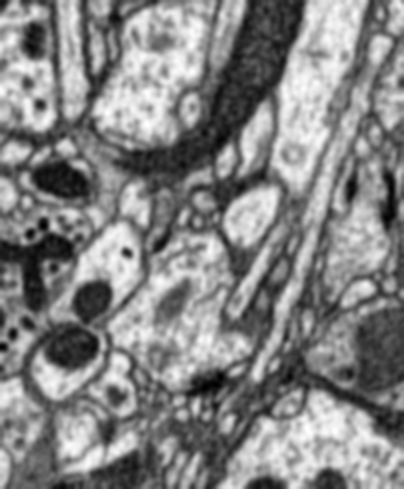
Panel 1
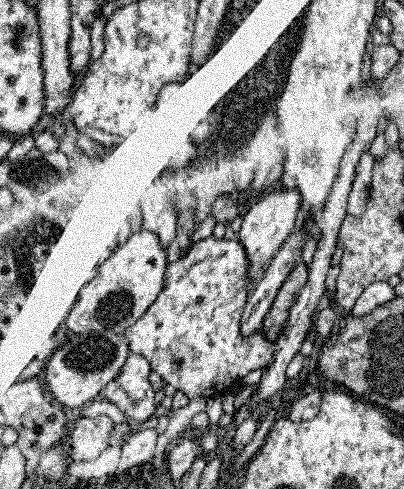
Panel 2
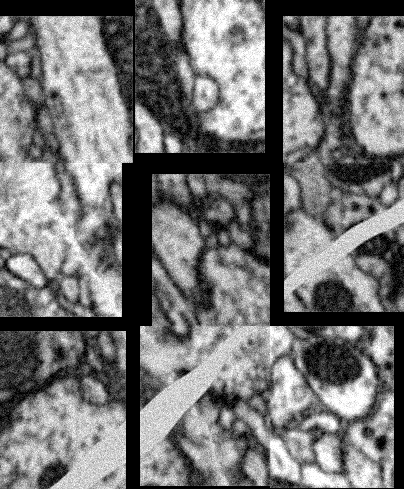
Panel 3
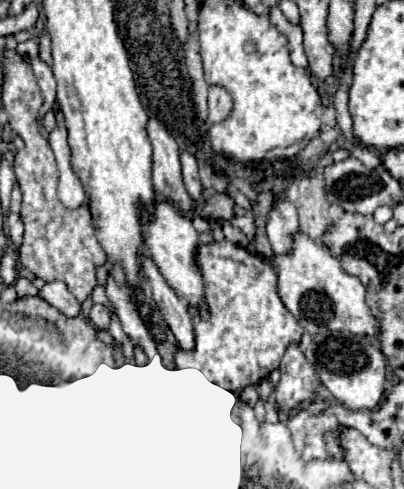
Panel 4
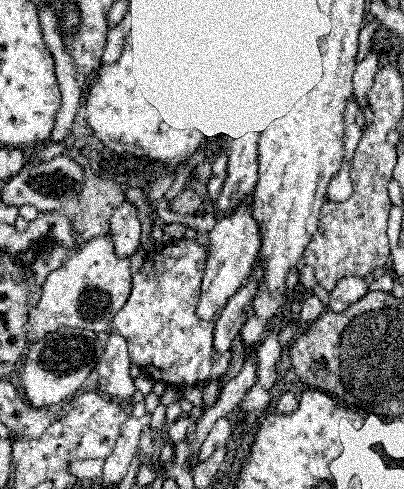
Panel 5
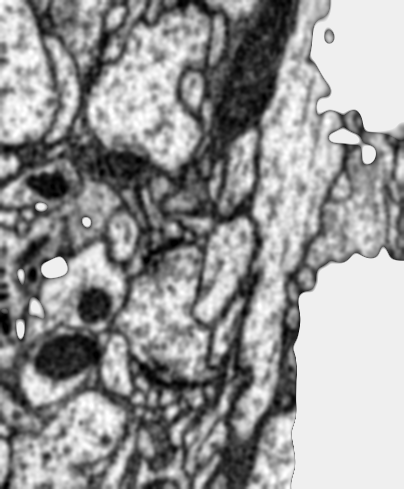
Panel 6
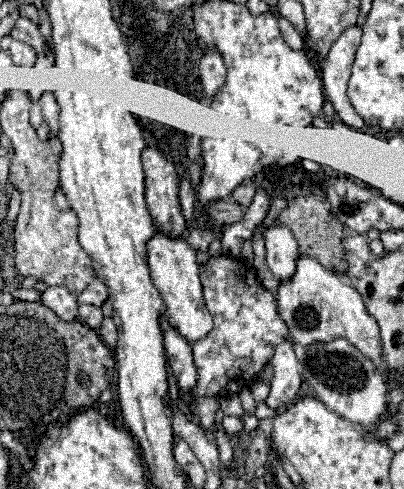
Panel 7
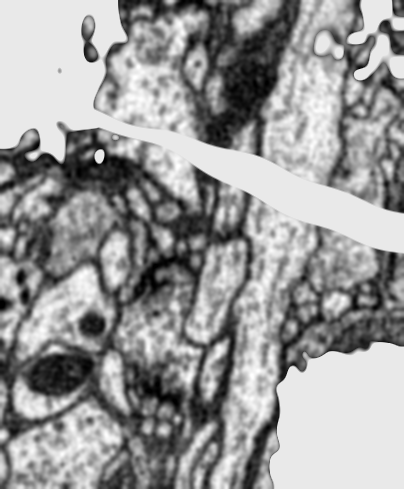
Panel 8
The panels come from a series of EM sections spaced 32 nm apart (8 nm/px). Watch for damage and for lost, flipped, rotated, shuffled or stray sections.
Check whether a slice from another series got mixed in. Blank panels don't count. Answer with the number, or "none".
none

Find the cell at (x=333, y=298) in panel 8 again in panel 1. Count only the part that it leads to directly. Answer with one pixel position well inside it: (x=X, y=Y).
(x=362, y=290)

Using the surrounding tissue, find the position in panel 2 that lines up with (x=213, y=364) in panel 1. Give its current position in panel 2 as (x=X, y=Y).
(x=232, y=369)

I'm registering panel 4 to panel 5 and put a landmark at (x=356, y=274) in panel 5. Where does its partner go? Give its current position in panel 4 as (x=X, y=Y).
(x=54, y=278)

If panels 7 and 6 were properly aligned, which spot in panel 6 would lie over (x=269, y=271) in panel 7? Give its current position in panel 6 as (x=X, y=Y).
(x=132, y=262)

